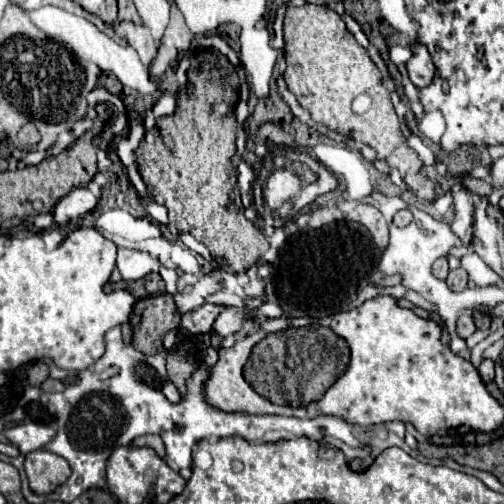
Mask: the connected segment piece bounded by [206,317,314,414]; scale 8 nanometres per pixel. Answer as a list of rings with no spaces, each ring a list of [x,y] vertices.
[[[290,317],[276,318],[276,320],[266,320],[260,330],[256,330],[254,334],[238,340],[232,348],[222,348],[220,350],[220,360],[216,362],[216,366],[212,368],[212,376],[206,382],[206,398],[210,404],[214,404],[216,408],[224,410],[224,412],[248,412],[248,414],[278,414],[282,412],[282,408],[278,408],[278,404],[270,404],[270,400],[262,400],[262,396],[258,396],[258,392],[254,392],[250,388],[250,384],[246,384],[246,378],[242,376],[242,368],[250,356],[250,348],[254,348],[254,344],[258,344],[258,340],[262,340],[266,334],[270,332],[282,332],[291,325],[295,328],[305,327],[314,323],[314,319],[309,317]]]

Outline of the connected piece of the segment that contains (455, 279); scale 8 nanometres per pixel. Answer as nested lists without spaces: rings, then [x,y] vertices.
[[[462,268],[452,270],[452,272],[448,274],[448,278],[446,278],[446,284],[448,284],[450,290],[460,292],[460,290],[464,290],[464,288],[468,286],[468,274],[466,274]]]

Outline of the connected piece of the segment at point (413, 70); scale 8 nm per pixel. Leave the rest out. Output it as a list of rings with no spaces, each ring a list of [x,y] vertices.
[[[418,44],[418,46],[416,46],[416,54],[414,54],[414,58],[412,58],[406,66],[408,66],[410,80],[412,80],[412,84],[414,84],[416,88],[424,88],[424,86],[428,86],[430,80],[434,78],[434,74],[436,74],[432,56],[430,56],[430,52],[426,50],[424,44]]]

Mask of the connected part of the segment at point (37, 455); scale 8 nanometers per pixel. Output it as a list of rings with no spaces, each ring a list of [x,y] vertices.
[[[36,450],[26,456],[26,476],[34,494],[50,494],[70,476],[70,464],[48,450]]]

